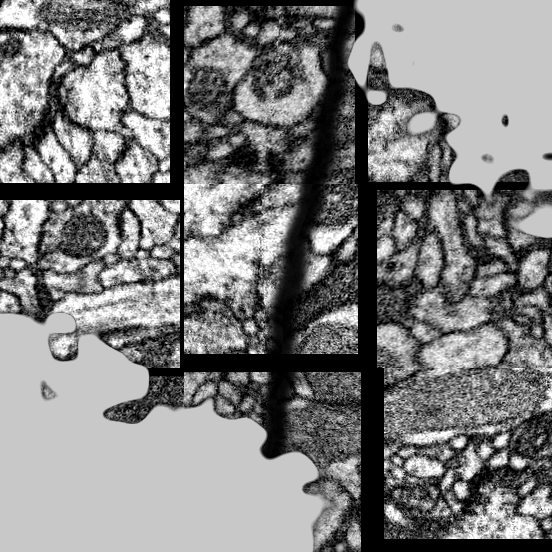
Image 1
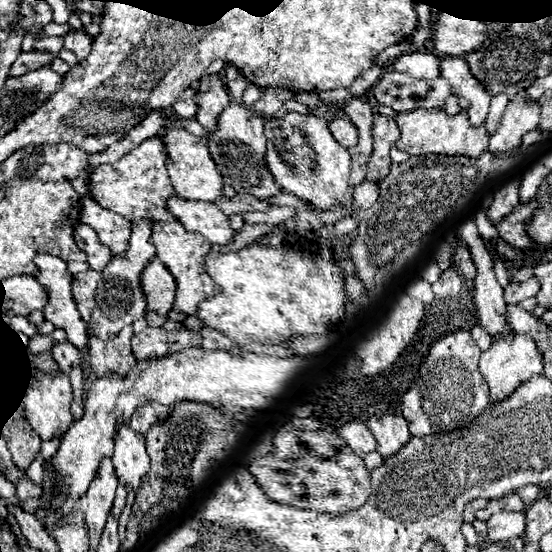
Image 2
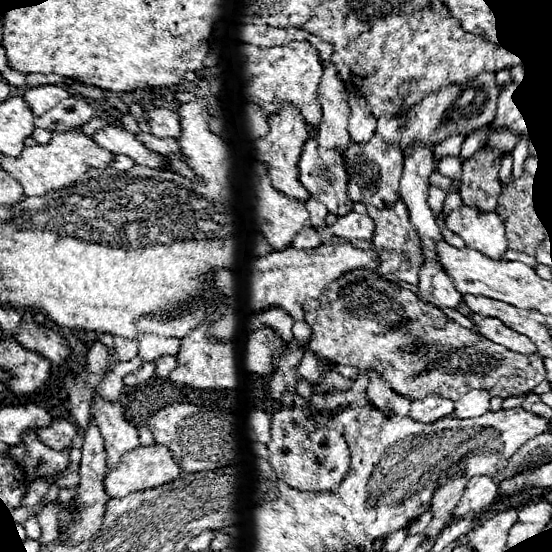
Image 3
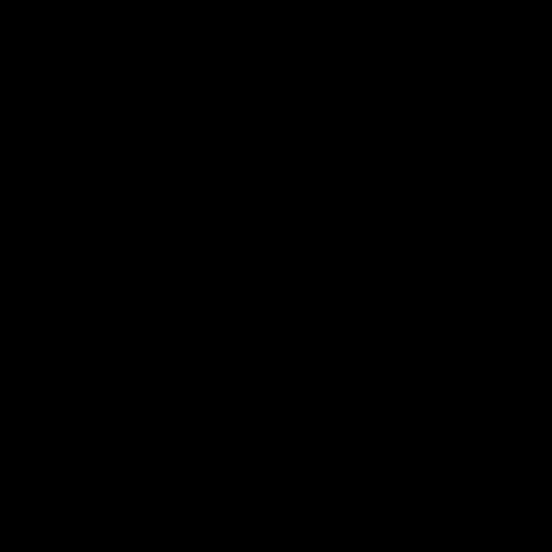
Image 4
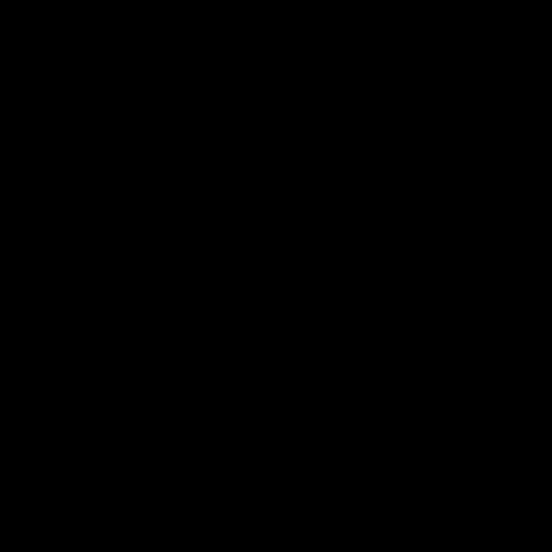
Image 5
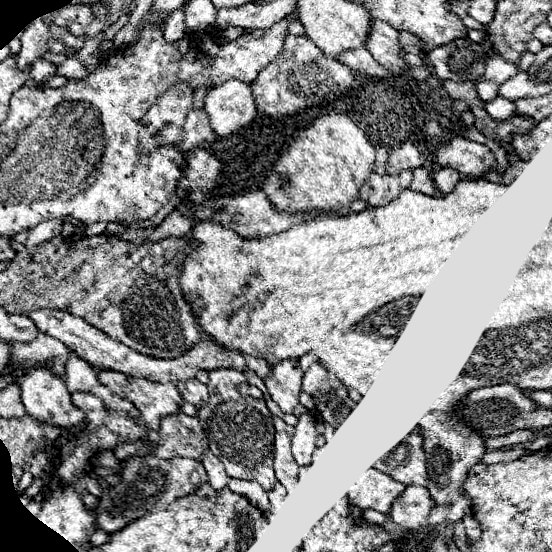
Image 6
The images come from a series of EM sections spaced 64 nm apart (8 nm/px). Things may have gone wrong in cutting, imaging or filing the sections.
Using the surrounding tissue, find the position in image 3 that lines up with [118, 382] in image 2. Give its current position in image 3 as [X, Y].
[404, 243]

